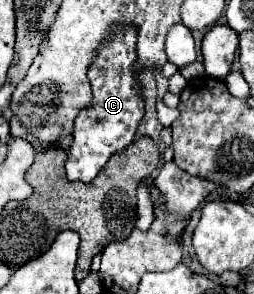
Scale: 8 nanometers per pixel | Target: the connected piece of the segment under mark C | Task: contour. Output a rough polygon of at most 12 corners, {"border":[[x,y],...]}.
{"border":[[135,32],[91,62],[91,108],[75,120],[67,178],[91,182],[127,148],[145,106]]}

